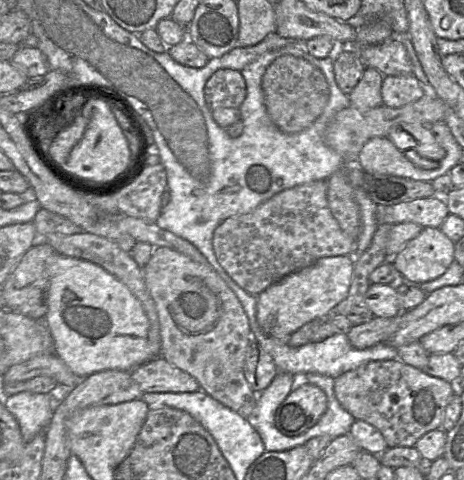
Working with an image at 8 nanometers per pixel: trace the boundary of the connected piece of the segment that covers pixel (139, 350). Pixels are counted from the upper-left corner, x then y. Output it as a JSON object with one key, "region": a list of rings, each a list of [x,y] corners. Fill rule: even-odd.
{"region":[[[55,254],[49,259],[48,311],[44,318],[53,340],[54,353],[80,379],[104,370],[132,371],[150,360],[148,319],[133,293],[101,266]]]}

